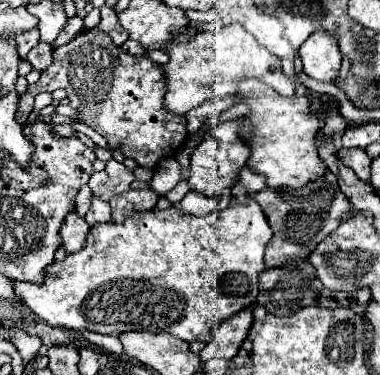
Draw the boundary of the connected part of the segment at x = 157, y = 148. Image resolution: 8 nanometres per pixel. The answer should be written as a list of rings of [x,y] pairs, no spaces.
[[[82,29],[78,37],[74,37],[70,43],[54,49],[52,65],[42,71],[42,77],[36,85],[28,85],[26,93],[20,95],[18,115],[16,115],[20,125],[26,123],[26,119],[30,117],[34,109],[34,97],[38,95],[38,87],[40,91],[64,89],[68,93],[70,105],[78,109],[80,119],[88,123],[94,131],[98,131],[106,139],[110,149],[120,149],[126,157],[136,159],[142,167],[154,169],[160,159],[175,156],[178,153],[176,151],[182,149],[182,145],[187,140],[186,117],[170,115],[170,111],[166,111],[164,107],[164,95],[168,87],[166,87],[166,77],[164,77],[162,67],[150,61],[148,57],[136,57],[136,55],[126,53],[122,47],[114,45],[106,33],[98,29]]]

